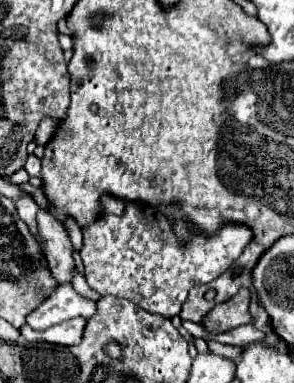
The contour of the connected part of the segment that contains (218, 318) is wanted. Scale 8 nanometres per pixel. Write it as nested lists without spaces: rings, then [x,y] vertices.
[[[242,288],[232,300],[218,304],[200,326],[208,332],[226,332],[240,324],[252,324],[254,318],[248,312],[248,304],[250,304],[250,292]]]

